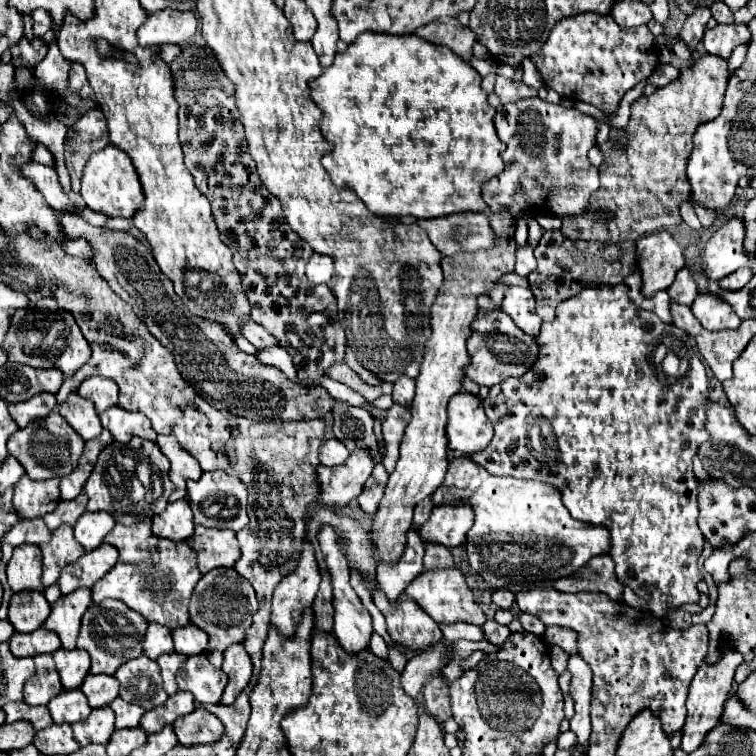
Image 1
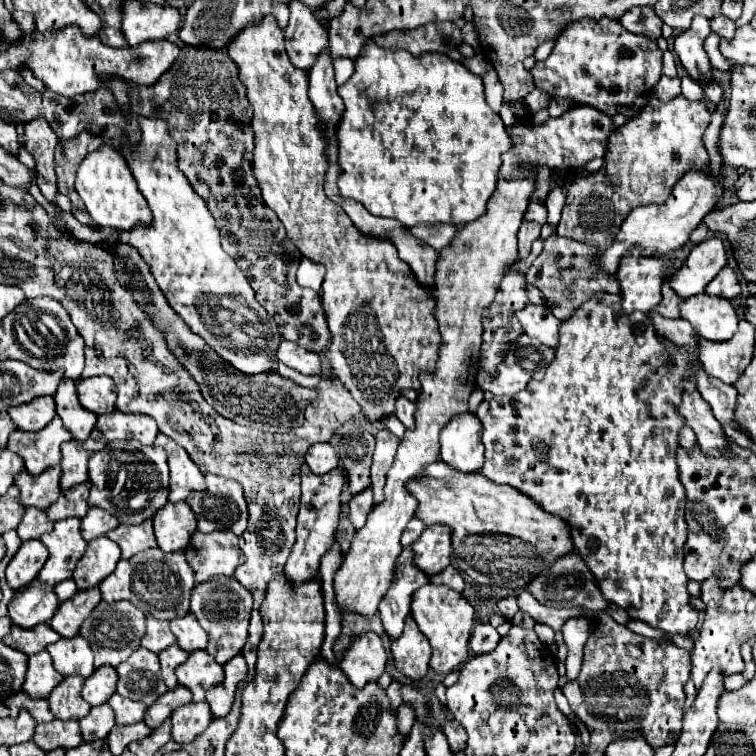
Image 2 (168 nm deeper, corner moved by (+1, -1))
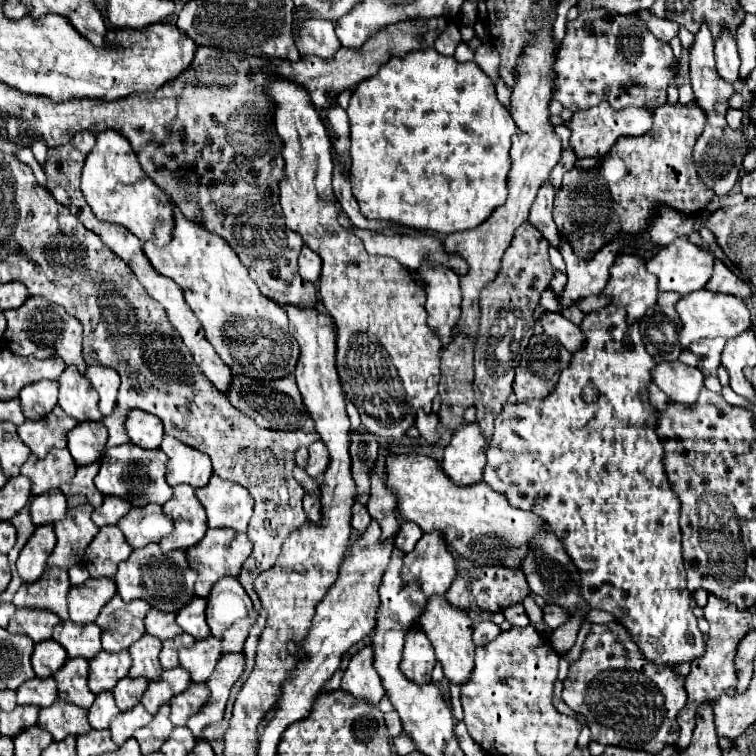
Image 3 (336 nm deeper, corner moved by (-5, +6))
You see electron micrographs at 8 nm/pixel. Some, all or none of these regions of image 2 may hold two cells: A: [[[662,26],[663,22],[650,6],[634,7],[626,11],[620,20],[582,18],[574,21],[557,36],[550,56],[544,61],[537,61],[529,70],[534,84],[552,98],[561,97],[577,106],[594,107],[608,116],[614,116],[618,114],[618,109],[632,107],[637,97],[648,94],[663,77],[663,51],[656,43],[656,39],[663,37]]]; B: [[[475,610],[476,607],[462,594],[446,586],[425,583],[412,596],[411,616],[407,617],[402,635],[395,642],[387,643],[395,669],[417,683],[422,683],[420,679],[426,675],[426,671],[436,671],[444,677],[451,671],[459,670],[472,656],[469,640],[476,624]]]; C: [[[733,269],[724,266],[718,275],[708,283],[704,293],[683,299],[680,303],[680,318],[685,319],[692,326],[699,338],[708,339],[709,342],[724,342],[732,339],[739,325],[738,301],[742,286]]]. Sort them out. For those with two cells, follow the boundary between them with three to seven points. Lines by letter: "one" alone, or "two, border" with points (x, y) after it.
A: two, border (619, 20), (626, 29), (643, 34), (655, 41)
B: two, border (412, 616), (417, 629), (427, 640), (430, 648), (428, 662), (430, 670)
C: two, border (704, 292), (719, 296), (734, 301)

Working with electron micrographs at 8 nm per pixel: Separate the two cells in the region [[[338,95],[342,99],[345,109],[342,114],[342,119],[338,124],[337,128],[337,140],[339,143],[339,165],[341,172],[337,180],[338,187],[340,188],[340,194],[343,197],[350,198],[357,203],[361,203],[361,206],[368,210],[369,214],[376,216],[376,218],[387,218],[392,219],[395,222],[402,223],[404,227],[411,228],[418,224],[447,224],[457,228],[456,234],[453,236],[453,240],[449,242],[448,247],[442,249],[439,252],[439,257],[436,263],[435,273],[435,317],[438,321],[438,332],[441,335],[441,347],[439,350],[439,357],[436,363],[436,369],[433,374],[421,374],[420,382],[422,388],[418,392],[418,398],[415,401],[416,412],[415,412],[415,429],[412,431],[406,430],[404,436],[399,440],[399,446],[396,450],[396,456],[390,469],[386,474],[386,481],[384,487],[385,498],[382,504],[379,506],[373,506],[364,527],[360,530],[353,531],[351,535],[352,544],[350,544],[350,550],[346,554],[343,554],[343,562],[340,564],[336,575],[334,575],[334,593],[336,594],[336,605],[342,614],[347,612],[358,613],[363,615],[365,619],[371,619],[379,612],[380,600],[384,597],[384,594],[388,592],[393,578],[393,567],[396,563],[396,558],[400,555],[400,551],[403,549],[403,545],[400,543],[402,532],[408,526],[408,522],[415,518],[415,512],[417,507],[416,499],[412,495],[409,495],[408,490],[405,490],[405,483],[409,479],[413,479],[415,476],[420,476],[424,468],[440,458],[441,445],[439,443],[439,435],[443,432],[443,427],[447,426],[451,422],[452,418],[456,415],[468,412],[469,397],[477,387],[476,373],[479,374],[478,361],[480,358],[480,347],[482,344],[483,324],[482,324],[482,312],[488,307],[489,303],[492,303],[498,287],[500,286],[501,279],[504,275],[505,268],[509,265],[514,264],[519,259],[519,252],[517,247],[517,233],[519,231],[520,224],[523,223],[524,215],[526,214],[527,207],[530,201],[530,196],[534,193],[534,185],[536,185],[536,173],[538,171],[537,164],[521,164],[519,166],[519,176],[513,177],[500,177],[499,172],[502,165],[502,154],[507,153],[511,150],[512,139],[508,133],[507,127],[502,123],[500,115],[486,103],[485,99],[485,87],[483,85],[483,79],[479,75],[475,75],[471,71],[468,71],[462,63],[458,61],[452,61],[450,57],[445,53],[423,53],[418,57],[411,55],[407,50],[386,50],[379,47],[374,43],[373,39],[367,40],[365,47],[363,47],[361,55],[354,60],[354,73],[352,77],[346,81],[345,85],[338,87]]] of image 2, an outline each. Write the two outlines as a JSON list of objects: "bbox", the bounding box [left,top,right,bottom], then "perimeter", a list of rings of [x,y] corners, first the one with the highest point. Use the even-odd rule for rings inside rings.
[{"bbox":[337,39,512,228],"perimeter":[[[373,39],[367,40],[361,55],[354,60],[354,73],[345,85],[338,87],[338,95],[342,99],[345,109],[337,128],[339,143],[339,165],[341,172],[337,180],[340,194],[350,198],[368,210],[376,218],[392,219],[402,223],[404,227],[411,228],[418,224],[447,224],[460,228],[467,223],[472,223],[484,215],[489,199],[494,194],[497,179],[502,165],[502,154],[511,150],[512,139],[507,127],[502,123],[500,115],[486,103],[483,79],[468,71],[462,63],[452,61],[445,53],[423,53],[418,57],[411,55],[407,50],[386,50],[374,43]]]},{"bbox":[333,164,537,619],"perimeter":[[[521,164],[519,176],[515,178],[499,177],[495,192],[488,201],[484,215],[472,223],[457,228],[448,247],[439,252],[436,263],[434,296],[436,302],[435,317],[438,321],[438,332],[441,335],[441,347],[436,369],[433,374],[421,374],[422,388],[415,401],[415,429],[406,430],[404,436],[399,440],[396,456],[394,456],[392,465],[386,474],[384,501],[379,506],[373,506],[368,518],[366,518],[364,527],[353,531],[350,550],[343,554],[343,562],[334,575],[333,586],[336,594],[336,605],[342,614],[353,612],[363,615],[365,619],[371,619],[379,612],[380,600],[390,588],[393,567],[397,556],[403,549],[403,545],[400,543],[402,532],[408,526],[408,522],[415,518],[417,502],[412,495],[409,495],[408,490],[405,490],[405,483],[415,476],[420,476],[427,465],[439,460],[441,450],[439,435],[442,434],[443,427],[447,426],[456,415],[468,412],[469,397],[477,387],[477,383],[474,381],[476,381],[476,373],[479,374],[478,361],[483,334],[482,312],[494,300],[505,268],[519,259],[517,233],[520,224],[523,223],[530,196],[534,193],[537,171],[537,164]]]}]

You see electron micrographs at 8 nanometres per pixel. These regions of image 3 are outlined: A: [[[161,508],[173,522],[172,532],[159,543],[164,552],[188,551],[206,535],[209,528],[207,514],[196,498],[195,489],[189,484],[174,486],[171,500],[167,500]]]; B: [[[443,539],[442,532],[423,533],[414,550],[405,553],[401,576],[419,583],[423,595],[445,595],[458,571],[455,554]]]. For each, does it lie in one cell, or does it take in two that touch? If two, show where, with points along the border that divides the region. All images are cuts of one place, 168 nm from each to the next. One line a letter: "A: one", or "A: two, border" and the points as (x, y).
A: one
B: one

